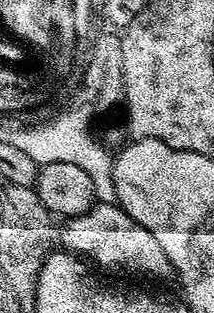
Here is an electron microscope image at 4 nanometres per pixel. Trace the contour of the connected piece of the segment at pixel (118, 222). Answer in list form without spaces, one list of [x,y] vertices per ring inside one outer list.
[[[96,202],[85,214],[72,216],[62,221],[63,229],[58,229],[59,240],[66,251],[103,268],[120,268],[123,272],[136,272],[139,276],[171,276],[173,269],[165,250],[161,250],[157,238],[145,230],[118,203]]]

